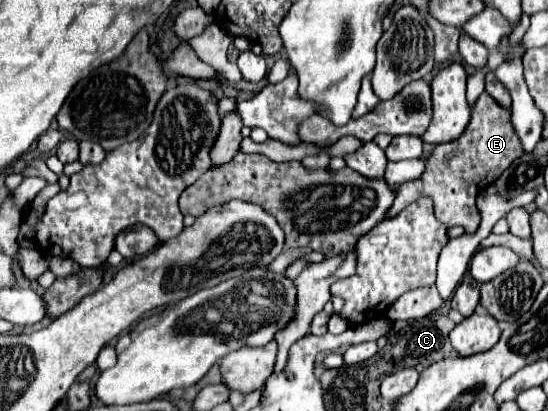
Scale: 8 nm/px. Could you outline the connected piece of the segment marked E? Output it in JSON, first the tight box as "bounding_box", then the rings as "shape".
{"bounding_box":[388,93,524,234],"shape":[[[482,93],[472,107],[472,117],[464,133],[450,143],[436,145],[432,155],[426,159],[426,171],[414,179],[400,185],[394,205],[388,215],[396,217],[404,207],[420,197],[434,199],[436,217],[446,225],[462,225],[465,233],[472,234],[480,225],[480,213],[476,209],[476,195],[494,183],[514,159],[522,157],[524,149],[520,145],[518,133],[510,121],[510,109],[504,109],[488,93]]]}

